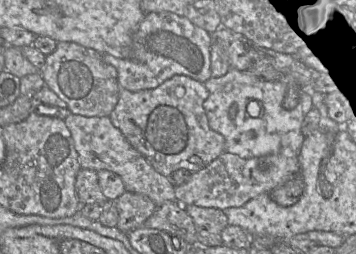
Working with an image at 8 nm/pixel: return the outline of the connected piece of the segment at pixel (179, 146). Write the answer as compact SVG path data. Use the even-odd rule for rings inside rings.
M175 75L156 88L120 91L119 100L109 117L161 175L169 177L180 168L196 172L225 151L225 138L210 128L203 107L209 96L204 83L186 75Z

